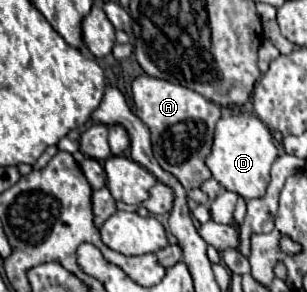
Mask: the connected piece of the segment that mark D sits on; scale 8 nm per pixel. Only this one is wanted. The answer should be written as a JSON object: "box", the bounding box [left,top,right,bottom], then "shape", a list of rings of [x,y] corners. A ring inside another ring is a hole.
{"box":[207,114,277,200],"shape":[[[239,114],[239,116],[221,118],[217,122],[215,142],[211,154],[207,156],[207,166],[213,178],[223,188],[239,194],[245,200],[251,200],[265,196],[267,184],[271,180],[269,170],[275,158],[277,158],[277,146],[269,128],[253,114]]]}

